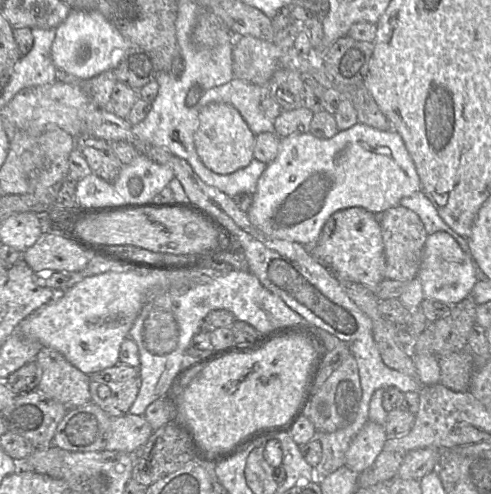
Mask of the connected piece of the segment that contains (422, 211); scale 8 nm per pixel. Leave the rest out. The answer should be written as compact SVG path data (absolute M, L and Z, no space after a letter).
M417 191L410 196L402 198L400 205L412 210L419 216L428 235L438 231L447 232L469 254L467 239L457 234L441 219L437 209L422 191Z

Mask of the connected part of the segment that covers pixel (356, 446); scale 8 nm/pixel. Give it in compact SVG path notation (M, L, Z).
M368 421L350 442L344 466L357 474L366 470L382 452L387 438L384 426Z

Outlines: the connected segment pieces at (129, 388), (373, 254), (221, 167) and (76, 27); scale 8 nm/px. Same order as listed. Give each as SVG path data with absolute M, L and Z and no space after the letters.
M121 362L89 374L91 402L111 418L129 413L140 386L139 369Z
M362 207L345 208L333 213L324 224L316 243L308 248L313 257L338 278L350 279L369 288L374 288L385 279L385 254L380 223L372 212Z
M210 103L199 112L199 127L194 145L202 163L219 175L231 174L245 168L254 158L255 135L237 109L228 104Z
M70 10L67 18L56 27L51 58L58 70L85 81L113 70L131 45L133 44L99 11Z

